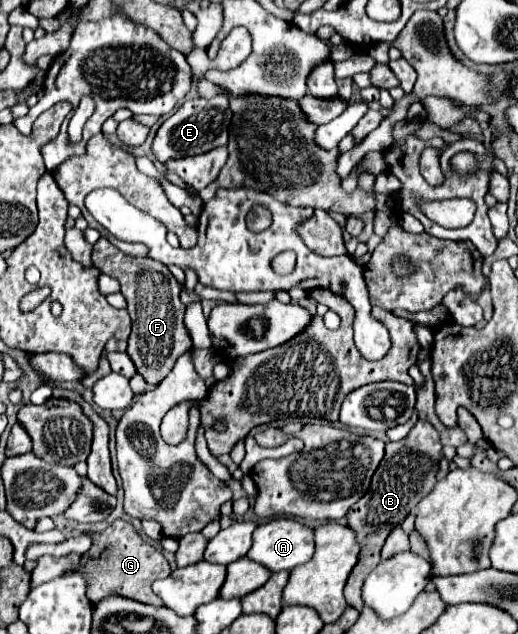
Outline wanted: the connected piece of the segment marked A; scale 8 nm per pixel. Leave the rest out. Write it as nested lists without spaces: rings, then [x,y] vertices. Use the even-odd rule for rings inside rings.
[[[272,519],[264,525],[258,525],[256,531],[252,533],[252,547],[248,551],[248,557],[254,559],[256,563],[264,565],[268,571],[278,573],[278,571],[292,571],[294,567],[310,561],[314,555],[314,537],[312,529],[304,527],[298,521],[292,519]]]

